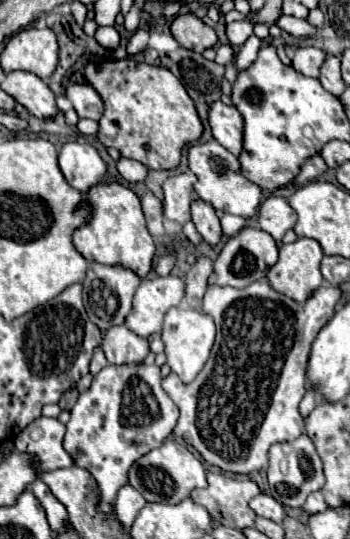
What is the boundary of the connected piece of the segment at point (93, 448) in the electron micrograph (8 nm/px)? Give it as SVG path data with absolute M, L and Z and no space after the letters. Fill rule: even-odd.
M146 364L106 366L94 376L92 386L80 394L78 402L70 410L72 418L66 426L68 432L64 438L64 448L70 454L74 454L74 462L78 466L86 468L96 478L100 496L102 496L100 498L102 512L110 512L114 508L116 492L128 482L126 476L128 476L130 466L146 452L158 448L172 434L172 430L178 422L178 408L172 402L172 398L162 390L160 382L162 382L162 376L160 376L160 368L156 364L152 364L152 366L146 366Z

